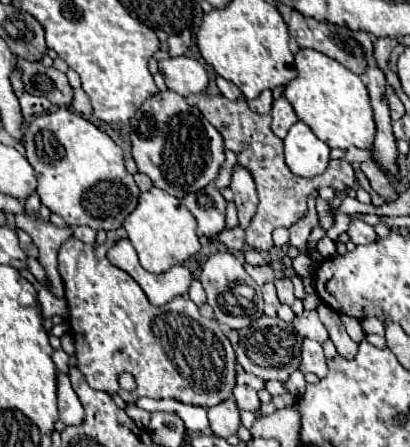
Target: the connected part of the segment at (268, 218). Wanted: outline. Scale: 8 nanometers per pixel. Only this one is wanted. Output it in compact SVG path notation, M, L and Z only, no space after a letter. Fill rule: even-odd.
M201 94L197 108L219 130L225 150L235 152L237 166L245 168L253 176L259 194L259 206L251 220L251 226L245 230L245 242L257 252L269 252L273 248L271 232L275 228L291 228L307 214L307 198L315 190L319 190L321 186L333 186L337 192L343 192L355 184L353 168L345 160L331 160L327 170L315 178L301 178L293 174L283 158L283 140L271 132L271 114L257 114L249 110L243 96L239 96L237 100L227 100L221 94Z

